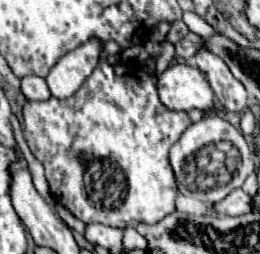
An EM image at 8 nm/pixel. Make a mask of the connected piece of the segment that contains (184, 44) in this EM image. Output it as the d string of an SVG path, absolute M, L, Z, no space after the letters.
M189 32L183 40L179 40L179 42L175 44L177 56L179 56L179 58L185 58L185 60L193 60L193 54L197 52L197 46L201 46L201 42L203 42L201 36Z

